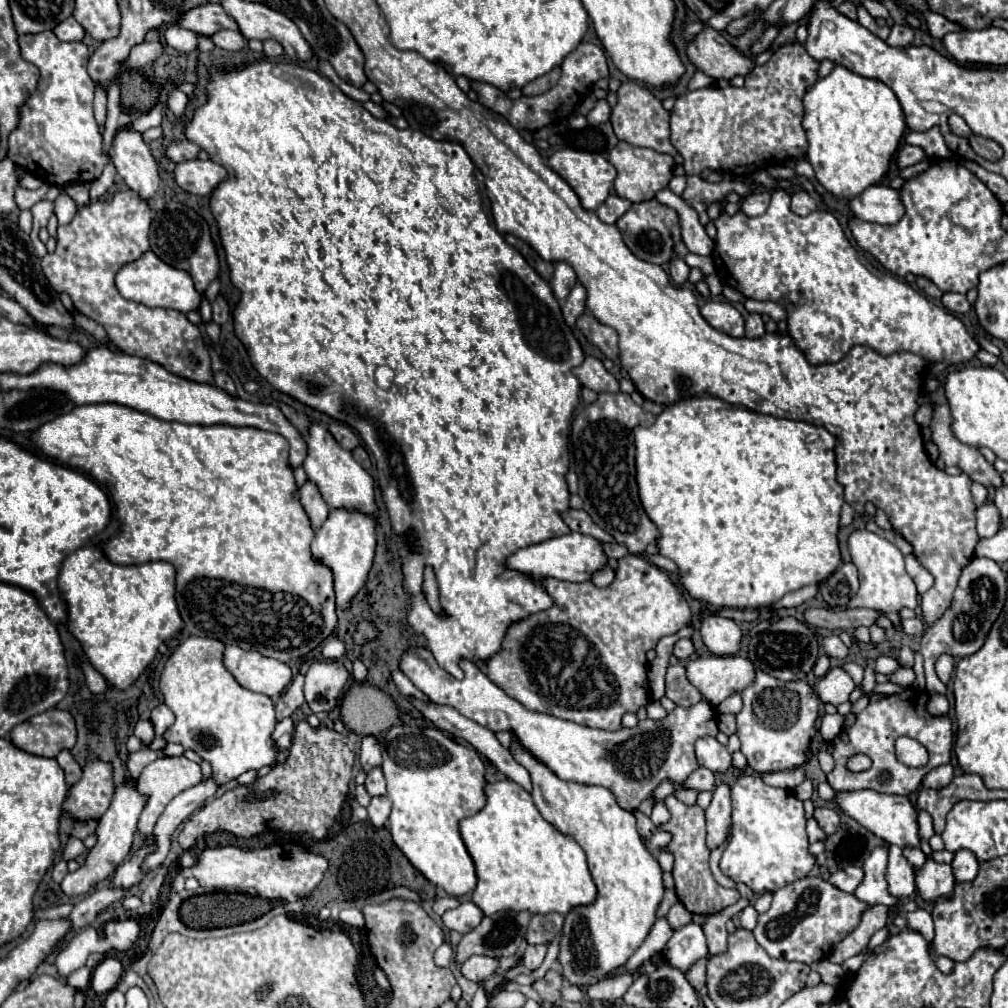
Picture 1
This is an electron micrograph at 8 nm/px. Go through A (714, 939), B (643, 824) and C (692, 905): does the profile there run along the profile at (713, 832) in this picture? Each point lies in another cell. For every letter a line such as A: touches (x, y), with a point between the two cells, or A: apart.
A: apart
B: apart
C: touches (705, 832)

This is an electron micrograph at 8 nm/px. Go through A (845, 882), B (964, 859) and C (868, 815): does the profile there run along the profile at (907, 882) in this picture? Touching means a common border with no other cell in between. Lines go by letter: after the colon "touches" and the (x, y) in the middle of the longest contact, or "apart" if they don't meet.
A: apart
B: apart
C: touches (895, 844)

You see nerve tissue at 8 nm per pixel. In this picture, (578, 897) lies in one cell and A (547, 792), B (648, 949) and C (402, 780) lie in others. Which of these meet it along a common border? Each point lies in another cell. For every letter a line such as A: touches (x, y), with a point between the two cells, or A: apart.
A: touches (580, 848)
B: apart
C: touches (462, 837)

